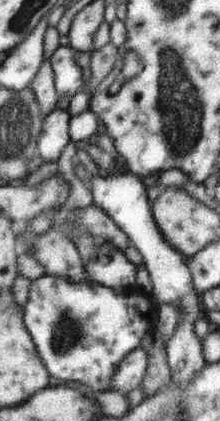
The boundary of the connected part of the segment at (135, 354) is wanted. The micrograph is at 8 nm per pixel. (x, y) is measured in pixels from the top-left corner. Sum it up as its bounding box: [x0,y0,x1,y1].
[109,347,146,394]

